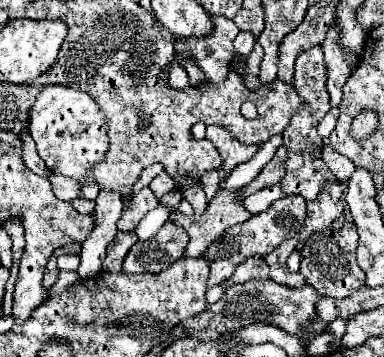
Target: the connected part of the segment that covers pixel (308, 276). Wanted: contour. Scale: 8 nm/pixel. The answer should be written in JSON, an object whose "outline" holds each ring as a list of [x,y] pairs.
{"outline":[[[346,221],[340,231],[312,233],[300,253],[302,257],[300,273],[304,275],[306,283],[312,285],[322,297],[344,299],[352,295],[352,291],[364,287],[364,279],[366,279],[364,271],[356,263],[356,247],[358,247],[358,233],[352,221]]]}

